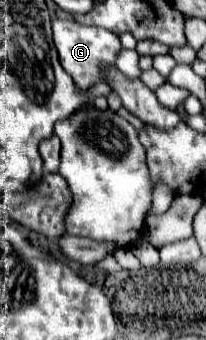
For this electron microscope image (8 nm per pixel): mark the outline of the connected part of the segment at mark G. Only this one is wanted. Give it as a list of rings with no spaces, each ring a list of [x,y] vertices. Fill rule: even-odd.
[[[56,20],[52,24],[54,44],[62,68],[72,76],[78,90],[86,92],[94,84],[104,82],[104,66],[116,66],[116,56],[120,52],[120,40],[116,34],[96,26],[80,26],[76,20]]]

